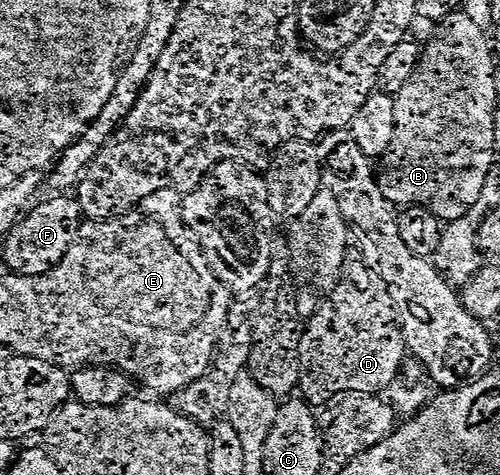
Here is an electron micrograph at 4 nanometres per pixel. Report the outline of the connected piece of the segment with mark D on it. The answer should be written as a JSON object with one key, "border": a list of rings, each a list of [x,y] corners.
{"border":[[[338,281],[331,286],[328,298],[321,300],[317,304],[315,313],[307,318],[306,324],[303,326],[300,335],[300,383],[298,386],[299,392],[302,394],[303,400],[307,401],[313,407],[324,407],[329,403],[337,400],[341,395],[377,395],[382,392],[384,388],[389,387],[390,383],[401,376],[406,360],[406,350],[404,347],[404,336],[400,330],[400,323],[396,316],[396,308],[394,303],[388,305],[388,298],[390,298],[390,291],[384,293],[384,297],[356,297],[356,289],[348,289],[348,282],[343,281],[344,285]]]}

